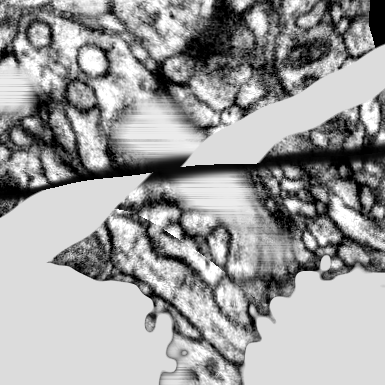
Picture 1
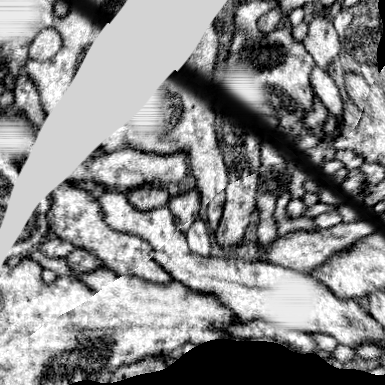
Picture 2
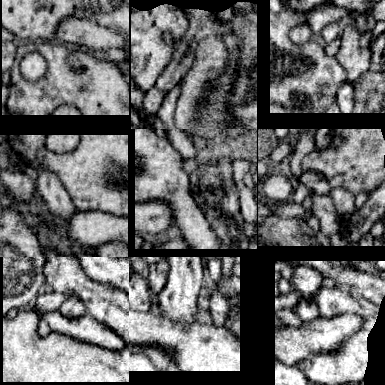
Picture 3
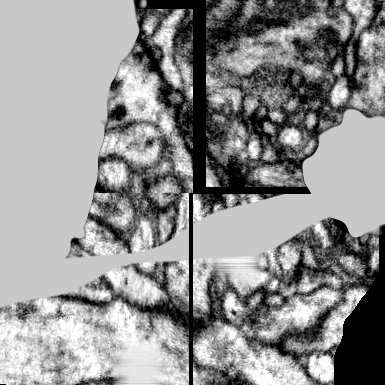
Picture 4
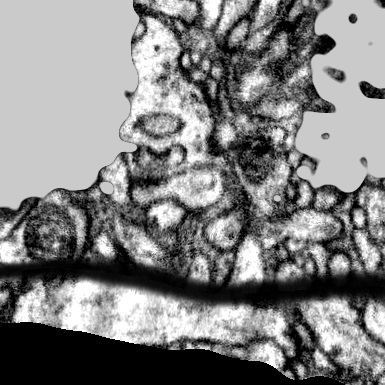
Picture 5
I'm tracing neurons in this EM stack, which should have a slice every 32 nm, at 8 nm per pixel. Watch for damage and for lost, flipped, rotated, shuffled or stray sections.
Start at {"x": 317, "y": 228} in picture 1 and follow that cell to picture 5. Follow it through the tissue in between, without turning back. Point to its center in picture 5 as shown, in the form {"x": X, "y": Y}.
{"x": 339, "y": 265}

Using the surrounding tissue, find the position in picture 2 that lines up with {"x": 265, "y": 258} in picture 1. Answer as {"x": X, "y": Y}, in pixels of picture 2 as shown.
{"x": 254, "y": 216}

